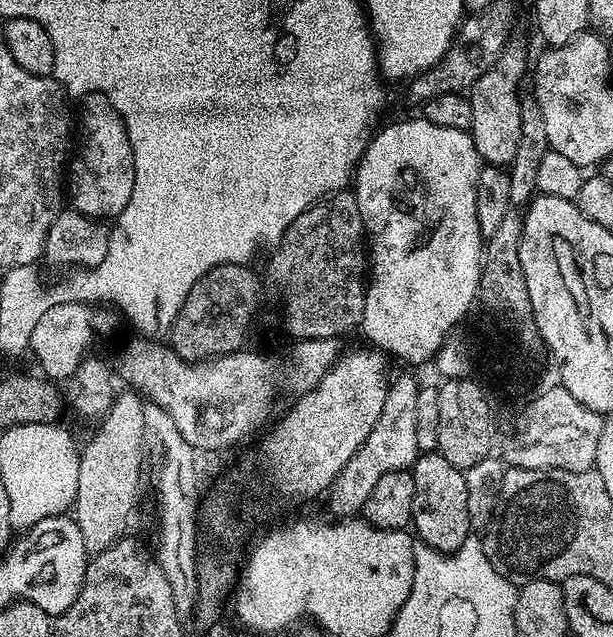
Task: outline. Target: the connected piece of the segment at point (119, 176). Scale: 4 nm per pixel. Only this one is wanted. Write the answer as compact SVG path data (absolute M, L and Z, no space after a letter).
M87 93L80 98L79 105L81 146L77 154L75 149L67 165L67 201L84 217L116 219L123 207L131 203L131 191L135 191L135 159L125 124L107 95Z

